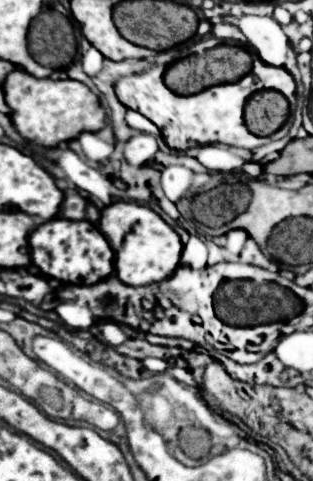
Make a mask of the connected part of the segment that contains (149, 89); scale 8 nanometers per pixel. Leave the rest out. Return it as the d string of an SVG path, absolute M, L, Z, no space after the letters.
M254 60L254 68L250 74L246 74L244 78L240 78L234 84L218 84L212 88L206 88L198 94L192 96L178 96L174 92L170 92L166 88L166 84L162 82L162 74L164 74L164 66L154 66L146 72L140 74L132 74L132 76L124 76L114 84L116 96L118 100L130 108L140 112L142 116L146 116L150 122L154 122L162 136L164 142L172 148L172 150L188 150L198 146L206 146L206 144L228 144L228 146L238 146L238 148L258 148L270 142L270 138L260 138L248 132L248 128L244 126L244 102L258 90L278 90L280 94L284 94L290 103L290 107L296 107L296 82L290 72L286 72L284 68L276 68L276 66L268 66L262 60Z

